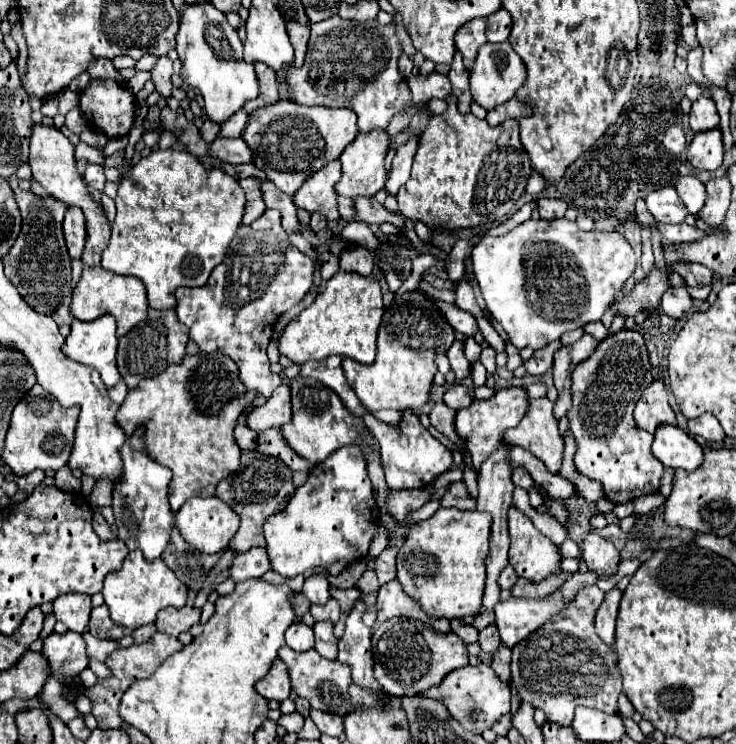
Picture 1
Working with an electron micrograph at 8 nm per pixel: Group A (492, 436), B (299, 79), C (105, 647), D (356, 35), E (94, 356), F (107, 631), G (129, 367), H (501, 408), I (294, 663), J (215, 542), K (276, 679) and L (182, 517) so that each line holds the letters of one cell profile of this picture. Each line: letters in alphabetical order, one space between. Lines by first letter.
A H
B D
C
E
F
G
I
J L
K

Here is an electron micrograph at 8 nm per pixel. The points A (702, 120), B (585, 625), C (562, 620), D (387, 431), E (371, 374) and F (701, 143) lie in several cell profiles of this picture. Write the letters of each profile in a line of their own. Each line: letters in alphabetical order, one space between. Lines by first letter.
A
B C
D
E
F

